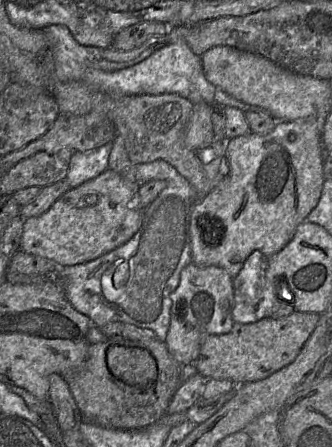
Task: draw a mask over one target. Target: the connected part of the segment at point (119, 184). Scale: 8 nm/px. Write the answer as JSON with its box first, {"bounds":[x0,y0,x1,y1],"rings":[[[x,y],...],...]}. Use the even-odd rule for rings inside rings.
{"bounds":[20,169,142,267],"rings":[[[107,169],[99,176],[66,191],[46,212],[23,222],[20,250],[53,260],[59,267],[74,266],[92,261],[123,245],[139,230],[142,211],[134,206],[134,199],[142,184],[131,182]]]}

